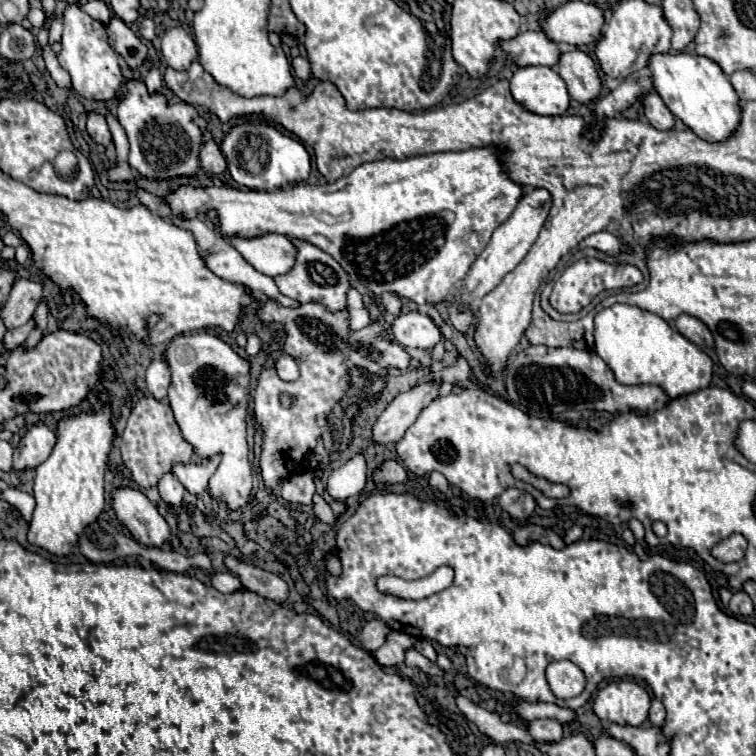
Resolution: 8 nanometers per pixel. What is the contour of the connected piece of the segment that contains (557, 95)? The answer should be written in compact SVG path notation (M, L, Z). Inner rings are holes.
M525 66L511 78L515 102L533 114L561 116L569 108L569 92L563 78L547 66Z

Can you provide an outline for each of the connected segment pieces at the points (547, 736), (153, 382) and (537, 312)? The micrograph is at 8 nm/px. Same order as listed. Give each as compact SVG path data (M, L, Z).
M535 720L529 734L537 744L553 744L563 738L563 726L555 720Z
M163 358L151 360L147 366L147 390L155 396L155 400L165 400L167 398L167 388L171 382L171 370Z
M536 295L533 301L531 326L527 328L525 336L529 344L545 344L551 348L559 346L575 346L575 348L589 348L585 340L585 326L581 320L573 322L557 322L543 312L540 305L540 296Z

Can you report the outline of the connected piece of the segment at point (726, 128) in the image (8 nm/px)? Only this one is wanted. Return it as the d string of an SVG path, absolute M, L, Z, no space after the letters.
M659 54L651 56L649 70L657 94L667 108L683 120L699 138L707 142L727 140L741 124L741 100L723 70L705 56L695 54Z

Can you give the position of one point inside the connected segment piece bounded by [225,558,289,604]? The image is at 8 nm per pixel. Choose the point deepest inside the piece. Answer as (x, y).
(264, 583)

